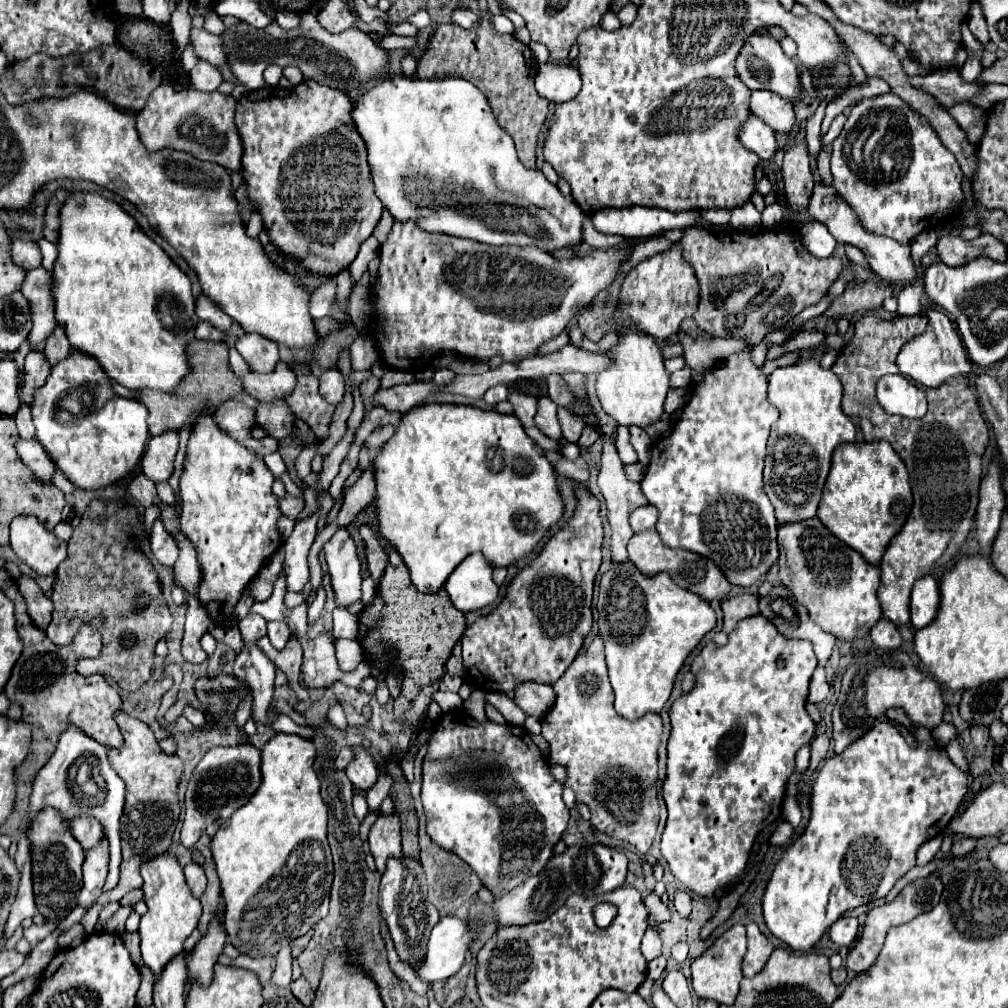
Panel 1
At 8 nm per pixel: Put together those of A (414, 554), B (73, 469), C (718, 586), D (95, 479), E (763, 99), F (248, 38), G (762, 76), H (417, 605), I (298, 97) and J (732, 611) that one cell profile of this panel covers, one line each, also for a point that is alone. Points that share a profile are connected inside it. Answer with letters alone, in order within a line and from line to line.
A
B D
C
E
F
G
H
I
J

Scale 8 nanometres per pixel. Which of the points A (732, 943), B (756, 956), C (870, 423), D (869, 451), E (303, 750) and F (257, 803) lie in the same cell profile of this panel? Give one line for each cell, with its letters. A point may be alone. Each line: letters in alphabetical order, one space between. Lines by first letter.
A
B
C
D
E F

